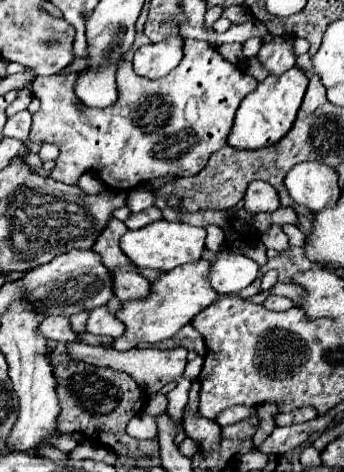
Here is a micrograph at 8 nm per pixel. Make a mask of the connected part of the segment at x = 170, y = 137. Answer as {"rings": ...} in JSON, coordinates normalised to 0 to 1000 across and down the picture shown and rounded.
{"rings":[[[538,85],[526,136],[456,169],[398,161],[381,127],[352,123],[334,165],[346,208],[334,220],[299,233],[230,220],[230,208],[218,208],[218,165],[230,165],[230,153],[108,161],[96,169],[90,195],[119,212],[119,229],[96,242],[90,301],[137,301],[172,314],[160,356],[142,364],[154,381],[224,390],[241,369],[265,364],[288,373],[317,398],[363,407],[462,373],[561,373],[584,364],[602,347],[602,335],[625,318],[660,309],[672,263],[701,212],[753,178],[701,140],[654,127],[625,102],[584,85]]]}

